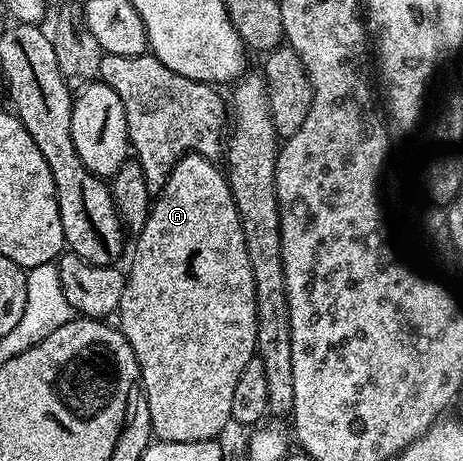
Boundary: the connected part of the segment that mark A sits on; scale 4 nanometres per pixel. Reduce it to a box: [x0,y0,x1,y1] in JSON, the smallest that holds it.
[118,152,256,442]

